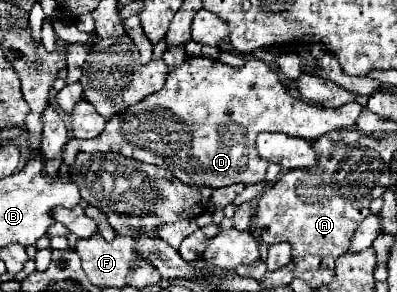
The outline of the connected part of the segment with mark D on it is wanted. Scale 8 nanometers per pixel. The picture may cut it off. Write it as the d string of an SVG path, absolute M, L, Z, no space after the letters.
M188 57L180 67L176 67L164 87L158 93L148 95L140 103L128 107L124 113L114 115L108 123L102 135L96 139L70 139L64 147L64 163L72 165L76 155L80 151L84 153L122 153L124 157L132 157L142 163L160 165L182 183L196 183L202 187L226 187L232 183L242 185L256 185L264 181L268 161L258 157L256 151L256 135L258 133L285 133L300 139L318 139L320 135L334 131L334 129L356 129L356 119L362 113L362 105L358 103L346 103L338 109L326 109L320 105L304 103L302 99L296 99L282 83L276 73L276 69L268 67L262 61L254 61L254 57L248 57L244 61L244 67L230 67L218 59L206 59L206 57Z

